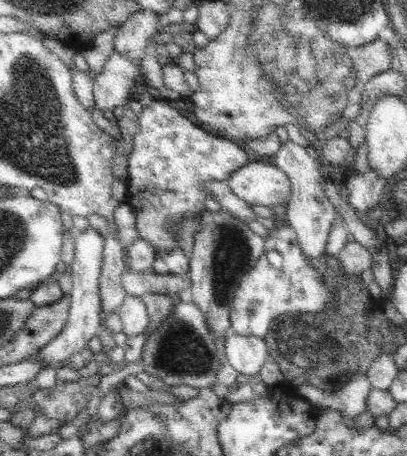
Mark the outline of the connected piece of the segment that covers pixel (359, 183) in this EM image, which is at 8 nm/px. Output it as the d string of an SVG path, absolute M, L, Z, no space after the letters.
M373 170L358 175L352 171L349 177L346 177L345 189L348 190L348 199L346 200L355 211L361 215L371 213L381 201L381 193L385 191L385 181L382 177L377 176Z

